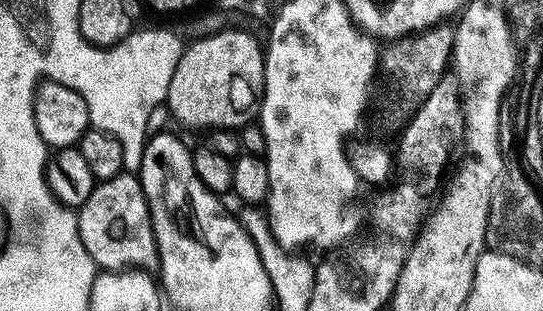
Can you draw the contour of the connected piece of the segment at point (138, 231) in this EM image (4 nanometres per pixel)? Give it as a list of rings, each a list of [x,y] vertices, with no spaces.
[[[127,174],[96,182],[93,193],[89,193],[86,201],[77,208],[79,236],[89,257],[93,257],[96,268],[151,273],[158,268],[159,250],[155,244],[149,205],[138,178]]]

